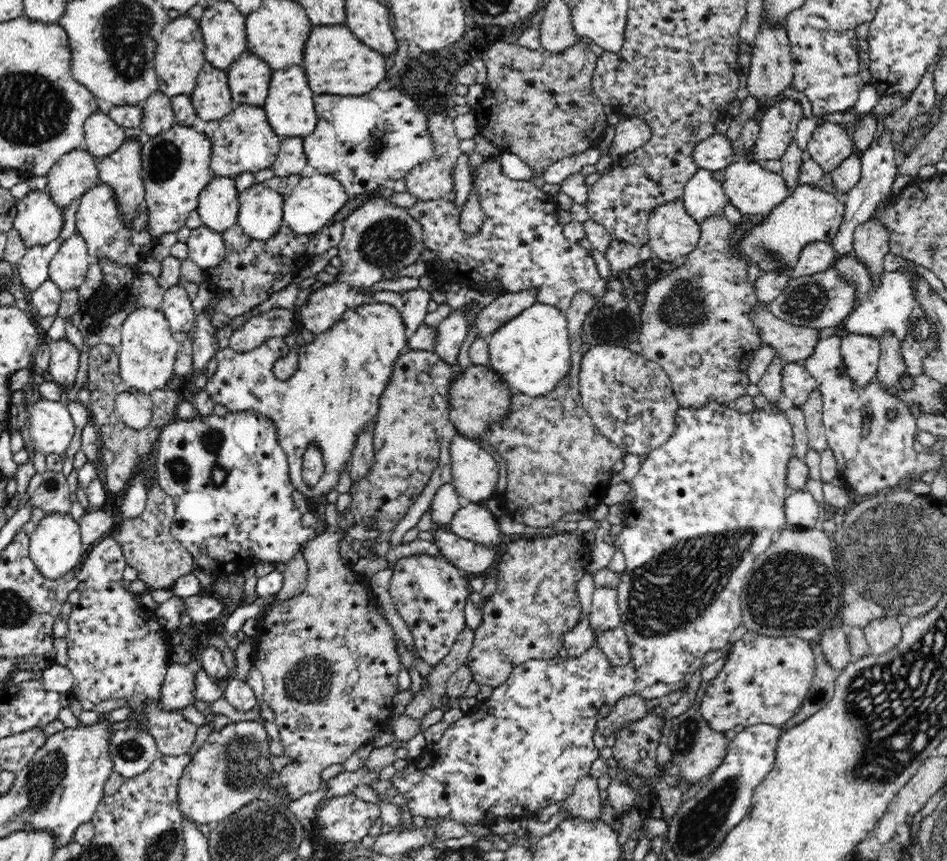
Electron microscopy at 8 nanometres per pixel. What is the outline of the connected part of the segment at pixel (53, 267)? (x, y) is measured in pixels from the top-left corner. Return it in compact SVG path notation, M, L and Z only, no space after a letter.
M75 232L62 242L51 258L48 279L52 279L62 291L78 289L84 282L92 261L86 241Z

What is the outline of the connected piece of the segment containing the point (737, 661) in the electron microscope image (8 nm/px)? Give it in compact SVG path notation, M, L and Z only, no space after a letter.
M748 630L737 640L727 654L727 661L715 678L709 681L704 698L700 701L700 714L710 728L718 732L732 730L734 726L752 726L752 724L771 724L780 727L786 724L800 710L815 676L815 654L809 641L800 637L764 636Z

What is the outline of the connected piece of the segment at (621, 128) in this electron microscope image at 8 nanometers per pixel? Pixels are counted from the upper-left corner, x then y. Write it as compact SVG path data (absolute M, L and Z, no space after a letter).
M640 117L621 118L616 126L616 136L612 144L610 155L622 158L626 153L645 146L652 137L650 126Z

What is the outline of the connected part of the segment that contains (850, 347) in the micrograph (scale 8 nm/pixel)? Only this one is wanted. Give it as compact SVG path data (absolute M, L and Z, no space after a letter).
M840 335L845 370L856 387L865 387L876 378L879 366L879 340L870 335Z

